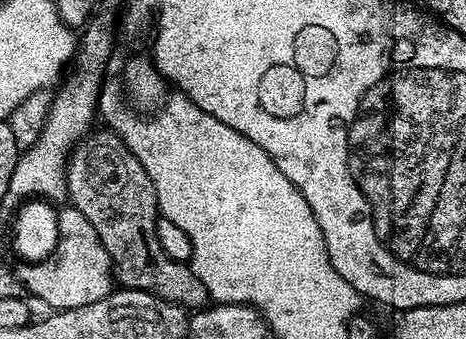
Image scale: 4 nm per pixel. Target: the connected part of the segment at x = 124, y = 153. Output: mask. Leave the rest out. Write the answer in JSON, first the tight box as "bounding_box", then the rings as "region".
{"bounding_box":[66,128,211,312],"region":[[[109,128],[101,129],[95,129],[87,134],[70,153],[70,160],[66,163],[66,193],[69,205],[84,212],[88,224],[96,228],[96,236],[100,236],[100,244],[104,244],[110,257],[110,264],[114,267],[115,279],[125,289],[154,294],[160,300],[184,307],[188,312],[203,309],[211,301],[204,284],[200,284],[200,280],[187,263],[169,258],[164,248],[160,248],[160,240],[156,240],[156,224],[160,217],[156,188],[152,180],[148,180],[148,172],[144,172],[144,164],[140,164],[140,160],[132,156],[132,152],[126,147],[121,136]]]}

